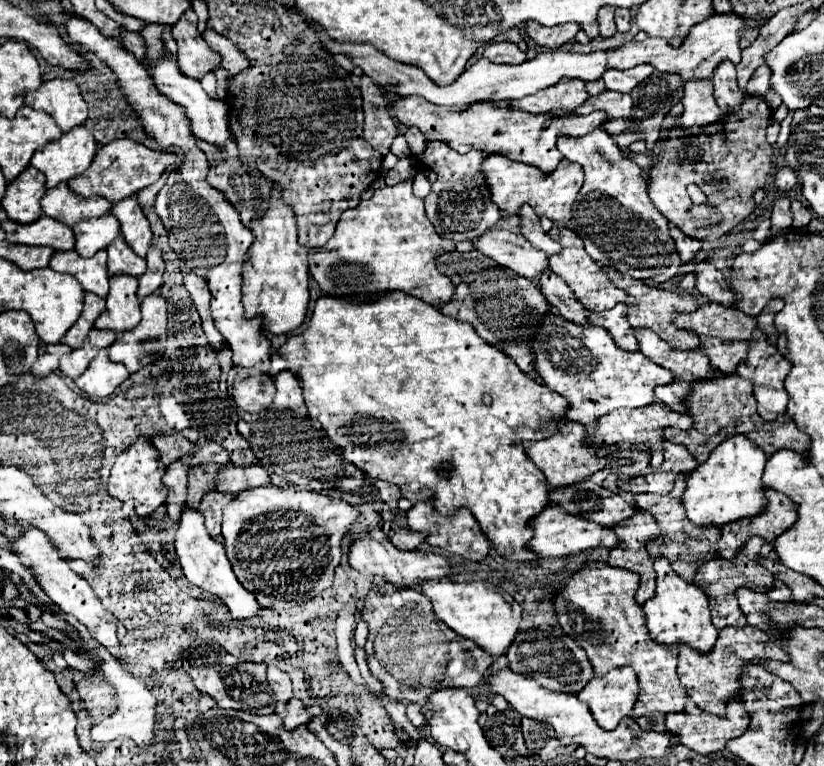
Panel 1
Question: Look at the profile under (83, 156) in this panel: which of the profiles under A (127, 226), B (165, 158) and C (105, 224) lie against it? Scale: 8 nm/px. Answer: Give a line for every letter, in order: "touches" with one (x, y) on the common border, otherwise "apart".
A: apart
B: touches (87, 168)
C: apart

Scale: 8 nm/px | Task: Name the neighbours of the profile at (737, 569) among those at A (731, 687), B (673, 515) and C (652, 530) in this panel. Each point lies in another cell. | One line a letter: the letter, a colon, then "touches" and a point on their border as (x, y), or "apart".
A: touches (732, 625)
B: touches (701, 566)
C: apart

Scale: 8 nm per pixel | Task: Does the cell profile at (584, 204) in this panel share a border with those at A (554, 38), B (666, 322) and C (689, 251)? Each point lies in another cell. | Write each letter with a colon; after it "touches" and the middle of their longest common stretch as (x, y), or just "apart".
A: apart
B: touches (615, 269)
C: touches (675, 244)

